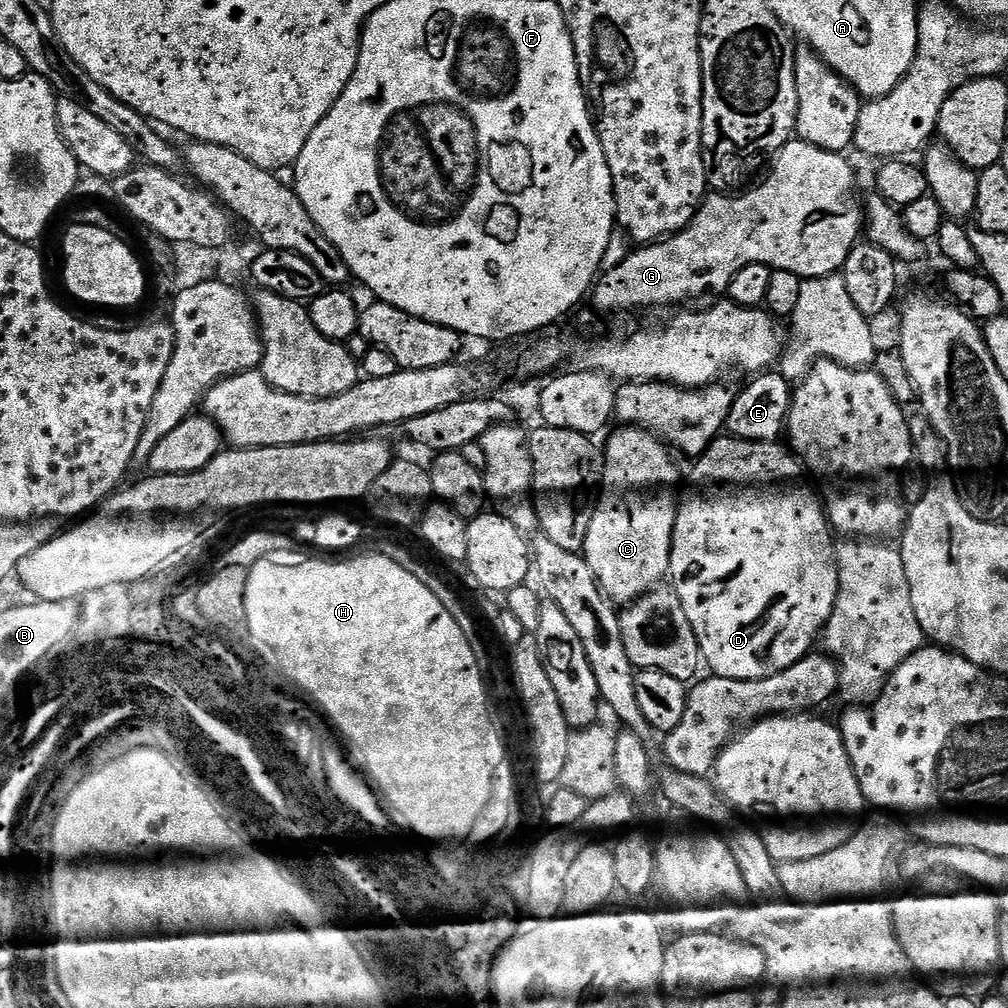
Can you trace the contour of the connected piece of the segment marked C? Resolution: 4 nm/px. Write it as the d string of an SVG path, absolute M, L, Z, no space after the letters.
M620 426L617 429L609 438L604 452L602 448L602 491L598 496L596 512L590 522L582 554L590 570L594 570L594 578L598 578L604 595L617 605L627 606L652 591L663 581L660 580L663 576L665 579L669 575L672 566L672 535L678 507L676 483L680 480L680 472L672 461L673 453L669 445L655 432L643 426Z

